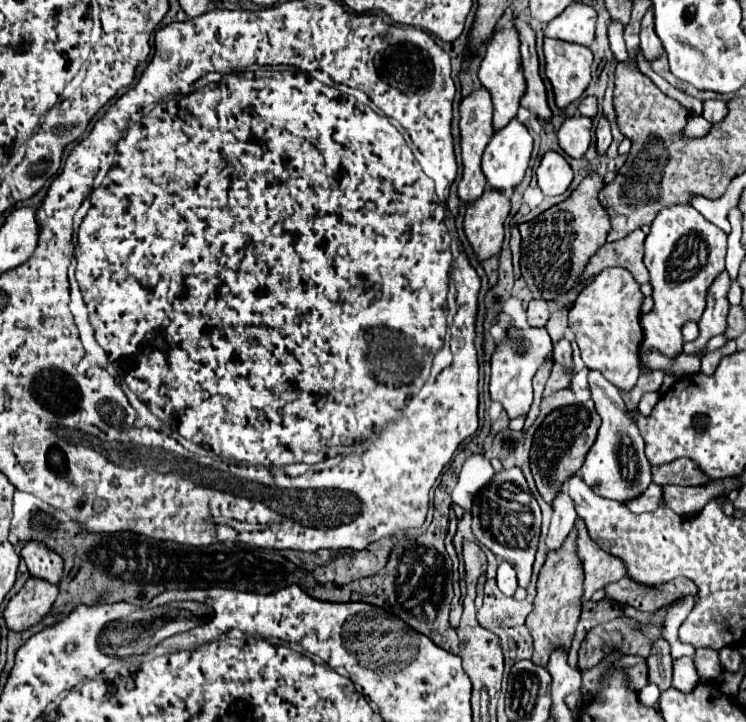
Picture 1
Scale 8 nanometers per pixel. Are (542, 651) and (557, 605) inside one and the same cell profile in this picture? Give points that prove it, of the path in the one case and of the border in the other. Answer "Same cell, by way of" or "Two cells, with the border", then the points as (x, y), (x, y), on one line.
Same cell, by way of (539, 636)

